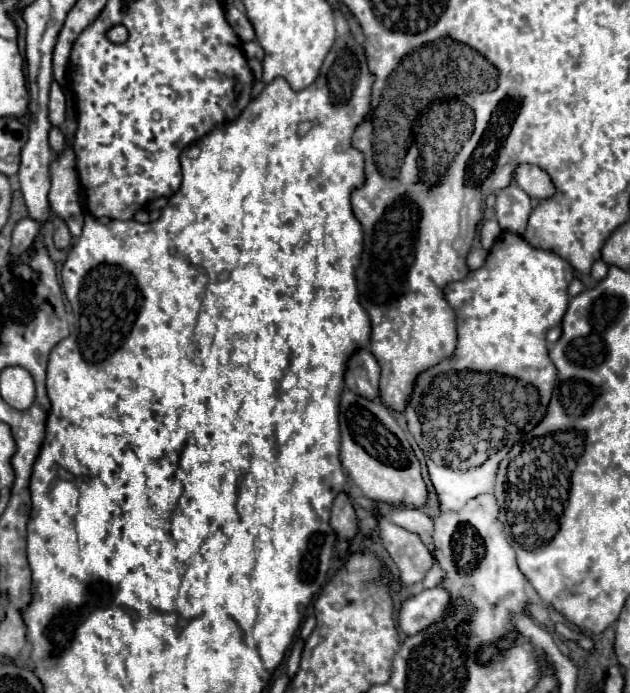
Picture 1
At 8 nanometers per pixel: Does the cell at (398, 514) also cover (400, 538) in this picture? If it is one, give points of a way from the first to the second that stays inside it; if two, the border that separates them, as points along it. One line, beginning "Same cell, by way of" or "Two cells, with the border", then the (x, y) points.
Two cells, with the border (388, 518), (393, 524), (418, 534), (423, 544), (426, 544), (426, 547), (433, 554)

